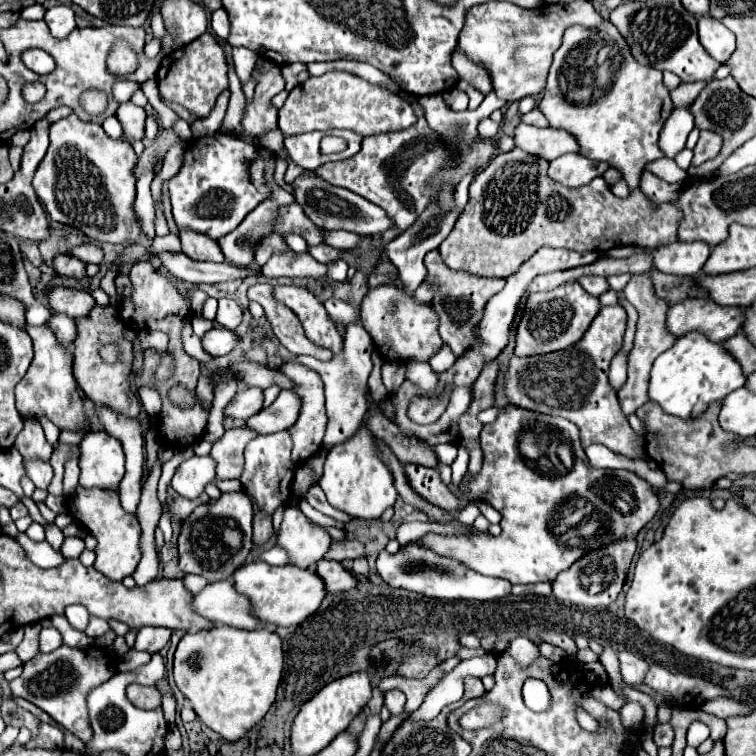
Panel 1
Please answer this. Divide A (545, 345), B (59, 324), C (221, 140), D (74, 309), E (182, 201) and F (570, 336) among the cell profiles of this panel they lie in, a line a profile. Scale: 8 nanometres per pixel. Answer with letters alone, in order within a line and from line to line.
A F
B
C E
D

